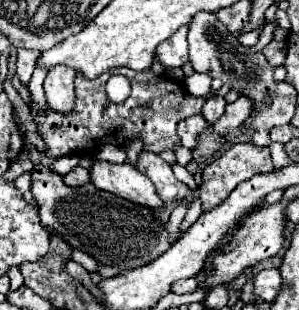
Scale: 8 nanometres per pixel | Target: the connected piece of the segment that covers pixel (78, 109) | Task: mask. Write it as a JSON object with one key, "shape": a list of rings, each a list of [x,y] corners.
{"shape":[[[123,67],[119,73],[125,75],[131,81],[131,95],[123,103],[111,103],[105,93],[105,83],[115,71],[109,71],[101,77],[97,77],[93,83],[87,79],[81,79],[77,75],[75,79],[75,109],[73,115],[57,115],[49,111],[49,115],[43,115],[39,105],[33,105],[35,109],[35,123],[39,125],[39,133],[43,135],[47,143],[47,155],[61,157],[71,153],[93,153],[105,143],[113,145],[125,145],[129,139],[143,139],[143,149],[153,151],[161,155],[167,163],[175,163],[173,147],[179,143],[177,137],[177,121],[201,113],[201,107],[205,103],[205,97],[193,97],[185,89],[185,85],[177,79],[171,79],[167,75],[153,75],[151,71],[129,71]]]}

